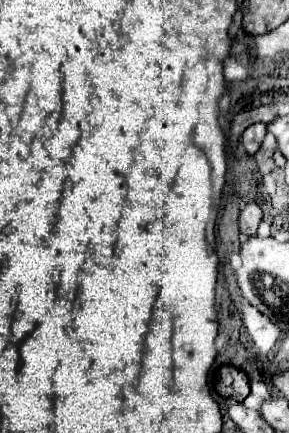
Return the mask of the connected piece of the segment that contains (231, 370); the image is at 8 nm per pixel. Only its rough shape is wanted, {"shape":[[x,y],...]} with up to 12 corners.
{"shape":[[222,365],[214,389],[224,399],[244,401],[250,393],[248,375]]}

